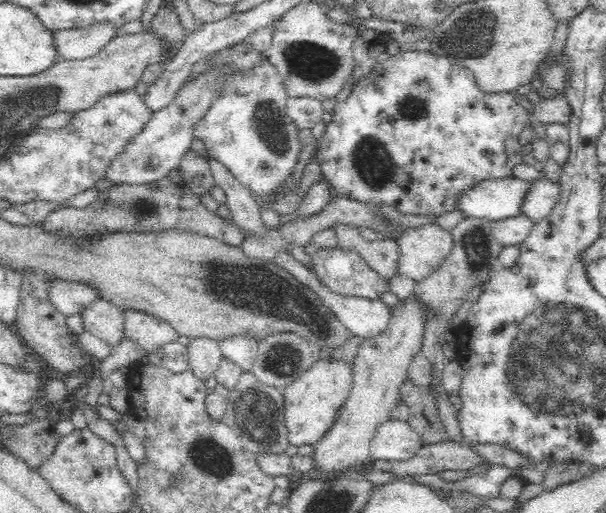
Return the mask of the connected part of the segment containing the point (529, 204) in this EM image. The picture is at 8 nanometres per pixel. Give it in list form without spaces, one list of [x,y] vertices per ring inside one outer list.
[[[535,180],[531,193],[528,194],[527,201],[524,202],[522,213],[526,213],[536,222],[544,216],[548,216],[553,208],[562,198],[562,183],[560,180],[552,182],[550,180]]]

